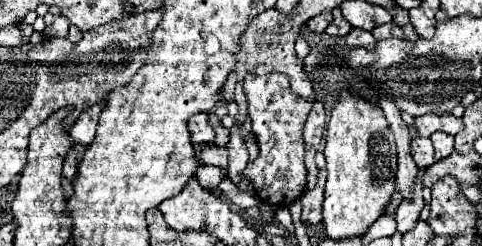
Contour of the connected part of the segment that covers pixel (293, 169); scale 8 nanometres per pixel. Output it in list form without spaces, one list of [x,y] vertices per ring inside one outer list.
[[[270,73],[264,77],[246,75],[242,81],[248,104],[248,113],[252,117],[252,133],[258,139],[260,155],[248,163],[244,179],[248,179],[256,195],[268,205],[288,207],[294,203],[306,187],[306,167],[304,167],[304,137],[302,129],[306,117],[312,109],[312,101],[294,95],[290,91],[290,79],[284,73]]]

